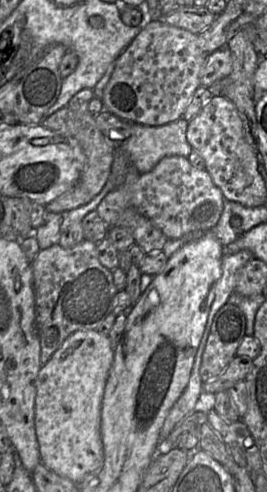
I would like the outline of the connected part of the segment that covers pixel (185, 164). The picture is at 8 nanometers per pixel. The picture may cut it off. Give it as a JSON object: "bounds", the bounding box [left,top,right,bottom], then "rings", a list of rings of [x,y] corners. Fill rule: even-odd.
{"bounds":[96,155,225,239],"rings":[[[172,155],[162,158],[151,171],[139,174],[134,182],[123,182],[115,187],[101,200],[96,211],[109,227],[113,227],[126,208],[135,207],[168,239],[178,239],[186,234],[212,231],[225,201],[206,169],[194,167],[187,157]]]}

